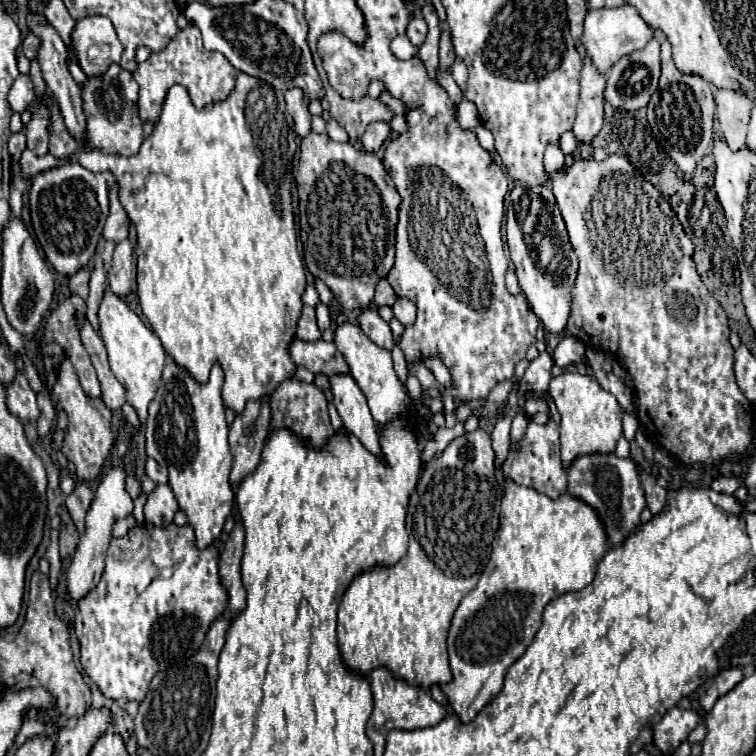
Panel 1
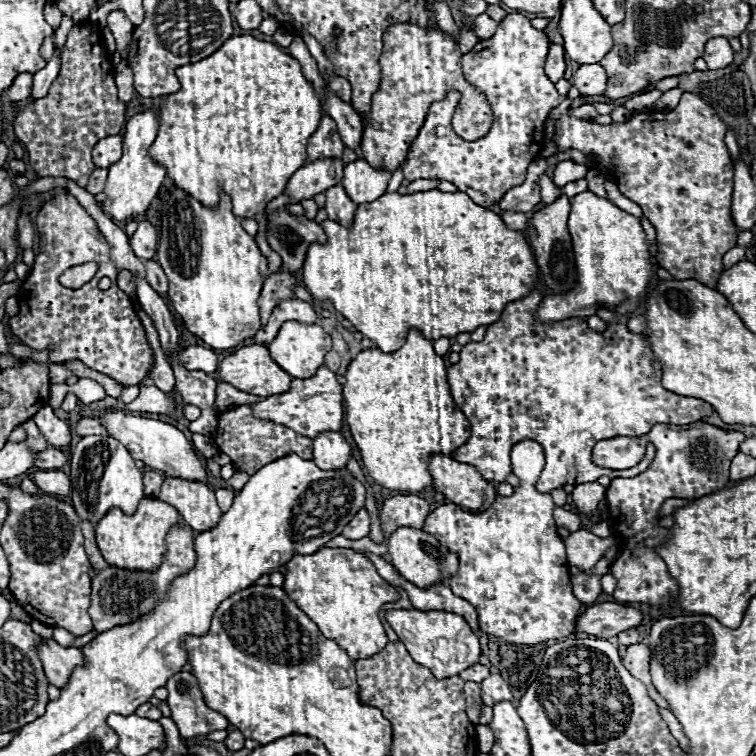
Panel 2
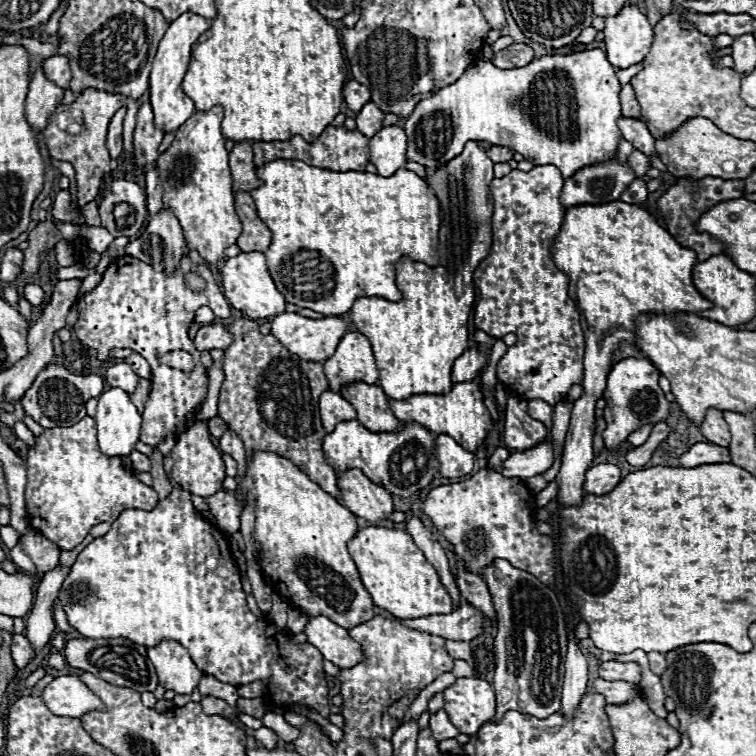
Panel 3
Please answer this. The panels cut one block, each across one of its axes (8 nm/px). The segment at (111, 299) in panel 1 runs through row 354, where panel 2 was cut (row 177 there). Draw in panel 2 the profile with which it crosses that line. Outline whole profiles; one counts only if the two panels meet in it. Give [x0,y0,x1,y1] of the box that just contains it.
[102,108,166,220]

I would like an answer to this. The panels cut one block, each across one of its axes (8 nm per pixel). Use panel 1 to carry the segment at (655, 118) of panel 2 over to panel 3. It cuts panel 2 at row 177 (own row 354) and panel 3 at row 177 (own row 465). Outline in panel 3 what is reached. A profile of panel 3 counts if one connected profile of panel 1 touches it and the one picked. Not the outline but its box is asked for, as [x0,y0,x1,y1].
[658,177,745,262]

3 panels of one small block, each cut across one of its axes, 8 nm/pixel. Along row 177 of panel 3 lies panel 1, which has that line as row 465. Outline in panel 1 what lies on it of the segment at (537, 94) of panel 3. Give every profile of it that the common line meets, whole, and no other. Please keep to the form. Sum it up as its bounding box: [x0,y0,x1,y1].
[550,372,622,470]

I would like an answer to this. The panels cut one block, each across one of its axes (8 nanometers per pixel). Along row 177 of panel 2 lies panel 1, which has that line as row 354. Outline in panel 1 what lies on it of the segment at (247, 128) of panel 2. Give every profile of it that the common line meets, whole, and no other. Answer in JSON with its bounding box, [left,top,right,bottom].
[20,72,306,414]

